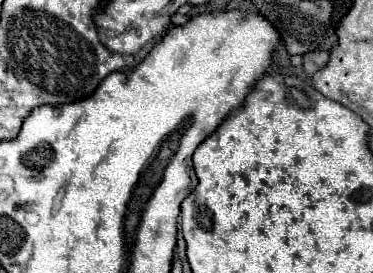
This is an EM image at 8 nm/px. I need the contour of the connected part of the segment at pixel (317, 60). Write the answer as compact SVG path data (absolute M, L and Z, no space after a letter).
M312 51L312 53L306 53L304 55L304 71L308 75L314 75L316 71L324 69L326 63L328 63L328 51Z

